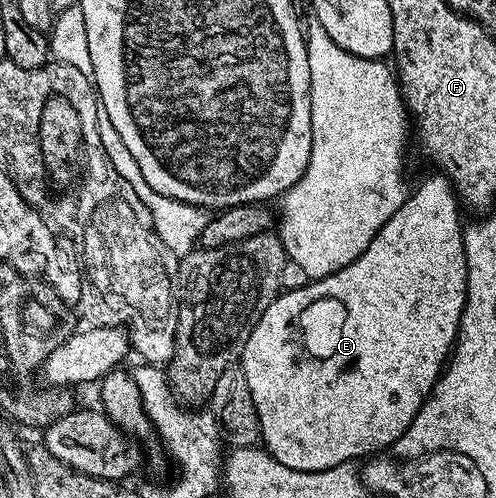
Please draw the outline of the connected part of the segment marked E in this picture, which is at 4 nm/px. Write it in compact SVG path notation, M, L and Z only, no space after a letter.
M433 174L433 175L434 175L434 176L430 176L430 177L428 177L428 178L427 178L427 180L426 180L426 181L424 181L424 182L423 182L423 184L422 184L422 185L420 185L420 186L419 186L419 188L418 188L418 189L416 189L416 190L415 190L415 192L414 192L414 189L413 189L413 191L411 191L411 192L410 192L410 193L409 193L409 195L407 195L407 197L406 197L406 200L405 200L405 201L404 201L404 202L403 202L403 204L402 204L402 205L401 205L401 206L400 206L400 210L396 210L396 214L392 214L392 218L388 218L388 222L384 222L384 226L383 226L383 227L382 227L382 229L380 229L380 230L379 230L379 231L378 231L378 232L377 232L377 234L375 234L375 236L374 236L374 237L373 237L373 238L372 238L372 242L368 242L368 250L364 250L364 254L360 254L360 258L356 258L356 262L352 262L352 263L351 263L351 264L349 264L349 265L348 265L348 266L344 266L344 270L340 270L340 271L339 271L339 272L337 272L337 273L336 273L336 274L332 274L332 275L331 275L331 276L325 276L325 277L324 277L324 278L320 278L320 279L319 279L319 280L310 280L310 281L309 281L309 282L306 282L306 285L304 285L304 286L303 286L303 288L294 288L294 289L292 289L292 290L291 290L291 292L286 292L286 291L283 291L283 292L282 292L282 293L281 293L281 294L280 294L280 295L278 295L278 297L276 297L276 299L274 299L274 301L273 301L273 302L272 302L272 303L271 303L271 304L270 304L270 305L269 305L269 306L268 306L268 310L264 310L264 314L260 314L260 322L256 322L256 326L255 326L255 327L254 327L254 329L253 329L253 330L252 330L252 334L248 334L248 342L247 342L247 343L246 343L246 344L245 344L245 346L244 346L244 347L243 347L243 348L242 348L242 354L241 354L241 357L240 357L240 365L241 365L241 366L242 366L242 368L243 368L243 372L244 372L244 376L245 376L245 377L246 377L246 379L247 379L247 388L248 388L248 390L250 390L250 391L251 391L251 396L252 396L252 402L254 402L254 403L255 403L255 408L256 408L256 414L258 414L258 415L259 415L259 430L260 430L260 432L261 432L261 437L260 437L260 440L261 440L261 443L262 443L262 444L263 444L263 445L264 445L264 447L265 447L265 449L266 449L266 451L267 451L267 452L269 452L269 453L270 453L270 456L271 456L271 458L273 458L273 459L274 459L274 460L275 460L275 461L276 461L276 462L280 462L280 463L281 463L281 464L283 464L283 465L284 465L284 466L288 466L288 467L289 467L289 468L291 468L291 469L292 469L292 470L300 470L300 471L301 471L301 472L319 472L319 471L320 471L320 470L328 470L328 469L329 469L329 468L335 468L335 467L336 467L336 466L340 466L340 465L341 465L341 464L350 464L350 463L351 463L351 462L354 462L354 459L356 459L356 458L357 458L357 456L366 456L366 455L367 455L367 456L366 456L366 457L369 457L369 456L370 456L370 455L371 455L371 454L374 454L374 453L370 453L370 454L369 454L369 452L374 452L374 451L376 451L376 450L377 450L377 448L386 448L386 449L389 449L389 448L390 448L390 447L391 447L391 446L393 446L393 445L394 445L394 443L396 443L396 442L397 442L397 440L398 440L398 439L399 439L399 438L400 438L400 434L404 434L404 430L408 430L408 426L409 426L409 425L410 425L410 423L411 423L411 422L412 422L412 418L416 418L416 414L417 414L417 413L418 413L418 411L419 411L419 410L420 410L420 406L421 406L421 405L422 405L422 403L423 403L423 402L425 402L425 401L426 401L426 397L427 397L427 396L429 396L429 395L430 395L430 391L431 391L431 390L432 390L432 389L434 389L434 383L436 383L436 381L437 381L437 380L438 380L438 378L439 378L439 376L441 376L441 375L442 375L442 373L443 373L443 371L444 371L444 365L445 365L445 364L446 364L446 363L447 363L447 360L448 360L448 357L449 357L449 356L450 356L450 355L451 355L451 352L452 352L452 349L453 349L453 347L454 347L454 345L455 345L455 343L456 343L456 341L457 341L457 339L458 339L458 327L459 327L459 326L460 326L460 322L461 322L461 321L462 321L462 311L463 311L463 310L464 310L464 306L465 306L465 305L466 305L466 283L467 283L467 282L468 282L468 266L467 266L467 265L466 265L466 247L465 247L465 246L464 246L464 242L463 242L463 241L462 241L462 233L463 233L463 231L464 231L464 224L463 224L463 221L461 221L461 222L460 222L460 221L458 221L458 208L459 208L459 209L460 209L460 201L459 201L459 199L458 199L458 197L457 197L457 195L456 195L456 193L455 193L455 190L454 190L454 186L453 186L453 184L451 184L451 183L450 183L450 181L449 181L449 180L447 180L447 179L446 179L446 177L445 177L445 176L443 176L443 175L441 175L441 174Z

